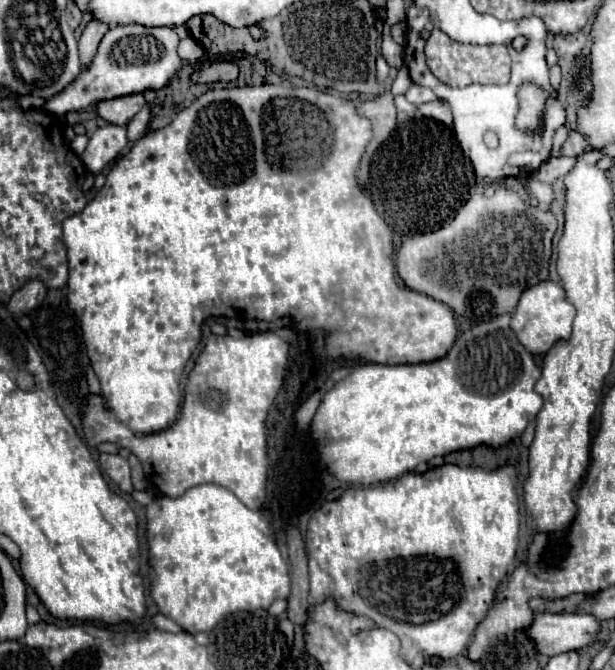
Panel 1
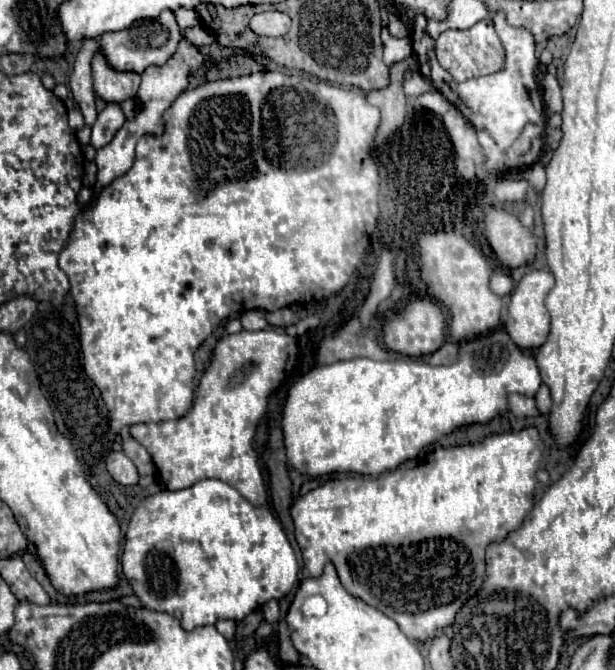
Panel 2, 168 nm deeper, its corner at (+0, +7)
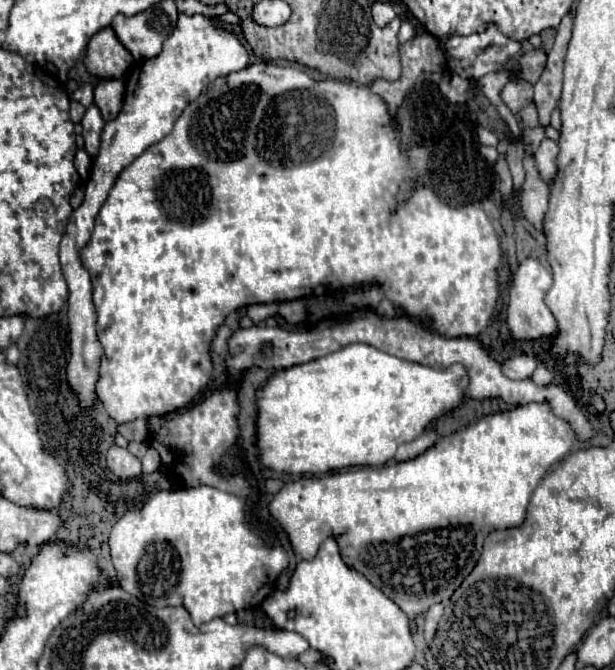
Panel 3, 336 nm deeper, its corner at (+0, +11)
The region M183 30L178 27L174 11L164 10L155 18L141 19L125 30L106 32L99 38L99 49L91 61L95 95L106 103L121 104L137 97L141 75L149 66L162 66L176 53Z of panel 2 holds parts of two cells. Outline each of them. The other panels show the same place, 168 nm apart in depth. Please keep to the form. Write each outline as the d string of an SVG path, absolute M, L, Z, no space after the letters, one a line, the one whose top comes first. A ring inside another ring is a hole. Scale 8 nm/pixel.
M164 10L155 18L141 19L125 30L106 32L99 38L102 50L113 68L141 74L149 66L162 66L176 53L178 43L183 37L183 30L178 27L174 11Z
M101 49L94 53L91 67L95 95L106 103L121 104L137 97L141 74L113 68Z

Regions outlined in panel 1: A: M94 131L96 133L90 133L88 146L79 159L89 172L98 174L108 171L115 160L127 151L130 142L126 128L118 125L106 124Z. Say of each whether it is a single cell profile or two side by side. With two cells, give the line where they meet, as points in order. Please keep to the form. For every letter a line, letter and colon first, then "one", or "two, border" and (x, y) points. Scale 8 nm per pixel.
A: one

